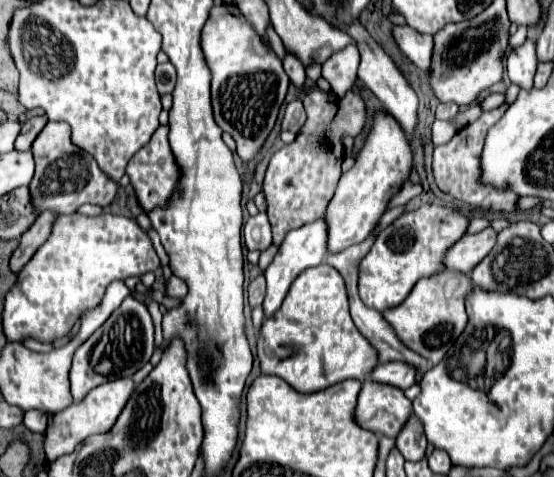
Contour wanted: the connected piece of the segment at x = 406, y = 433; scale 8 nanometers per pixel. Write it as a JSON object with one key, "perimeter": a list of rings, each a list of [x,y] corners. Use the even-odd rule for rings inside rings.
{"perimeter":[[[414,413],[400,429],[400,435],[396,437],[396,447],[406,461],[418,461],[424,457],[424,451],[426,451],[424,425],[420,423],[420,419],[416,419]]]}

